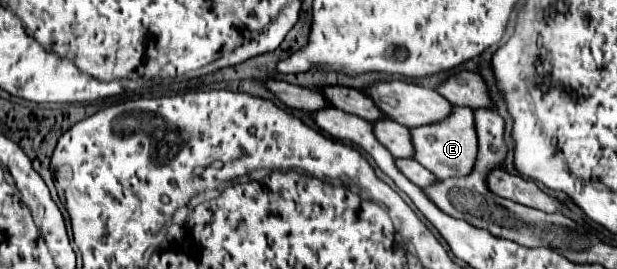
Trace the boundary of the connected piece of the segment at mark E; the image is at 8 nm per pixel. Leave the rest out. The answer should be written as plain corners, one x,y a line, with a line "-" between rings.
453,106
453,114
445,118
445,122
437,122
433,126
417,126
411,128
411,142
413,142
413,160
433,172
439,180
465,176
471,172
475,156
477,156
477,134
473,126
473,110

